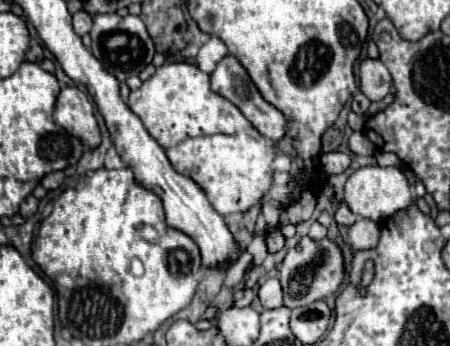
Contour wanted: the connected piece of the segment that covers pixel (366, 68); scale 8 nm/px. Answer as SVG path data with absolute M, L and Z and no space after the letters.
M365 59L359 65L360 90L369 101L381 101L391 87L389 69L379 59Z

